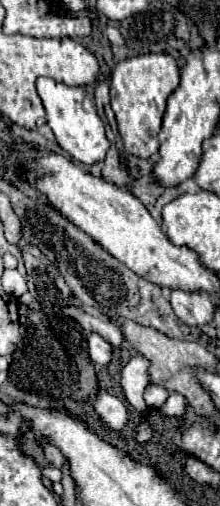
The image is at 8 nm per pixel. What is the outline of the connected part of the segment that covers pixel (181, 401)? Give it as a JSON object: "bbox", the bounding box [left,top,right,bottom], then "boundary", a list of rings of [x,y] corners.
{"bbox":[159,393,185,417],"boundary":[[[171,393],[169,399],[165,401],[165,405],[159,411],[163,415],[167,415],[167,417],[179,417],[179,415],[183,415],[183,411],[185,411],[185,397],[179,395],[179,393]]]}

